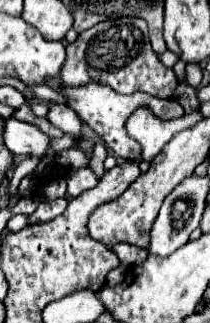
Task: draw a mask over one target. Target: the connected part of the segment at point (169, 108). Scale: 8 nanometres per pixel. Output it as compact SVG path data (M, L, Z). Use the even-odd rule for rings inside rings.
M47 77L47 83L51 89L59 91L71 109L75 109L79 113L79 117L105 141L105 145L109 149L113 149L113 153L117 157L123 157L123 159L129 159L129 161L137 161L141 157L141 149L139 149L139 143L133 141L131 137L127 137L123 125L125 125L125 119L129 117L131 111L135 111L135 107L139 105L147 105L151 107L153 113L159 113L159 117L181 117L183 115L183 107L179 105L177 99L169 97L169 99L159 99L159 97L153 97L149 93L133 93L133 95L121 95L121 93L115 93L113 89L109 89L107 85L99 85L99 83L89 83L89 85L81 85L81 87L71 87L71 85L65 85L59 77Z

